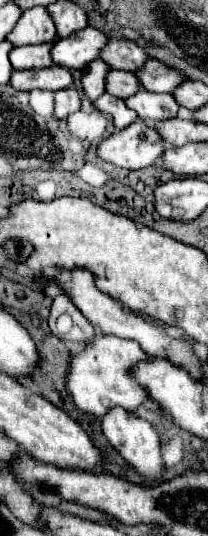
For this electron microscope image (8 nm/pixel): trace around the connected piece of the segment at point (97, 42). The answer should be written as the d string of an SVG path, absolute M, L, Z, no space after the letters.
M89 25L89 27L77 31L77 33L69 35L69 37L63 37L63 39L59 39L55 43L55 47L53 47L53 63L61 65L61 67L67 67L67 69L83 69L91 61L101 57L101 51L105 49L107 43L109 43L109 35L105 35L103 31Z

